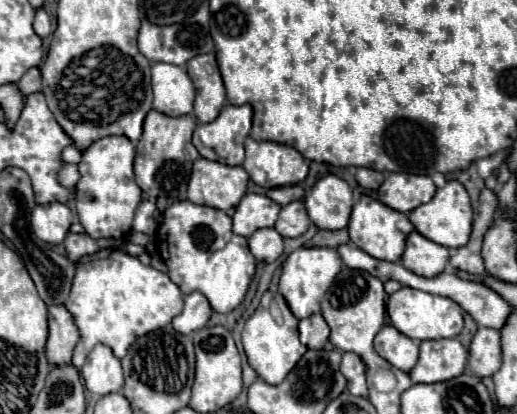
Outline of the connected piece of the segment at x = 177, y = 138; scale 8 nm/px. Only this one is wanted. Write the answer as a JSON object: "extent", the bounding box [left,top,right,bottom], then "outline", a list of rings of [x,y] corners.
{"extent":[134,110,200,200],"outline":[[[150,110],[144,118],[144,134],[136,146],[134,158],[134,174],[136,184],[150,198],[168,198],[168,200],[184,200],[186,186],[190,178],[190,170],[196,158],[200,158],[198,150],[192,144],[192,132],[196,128],[196,120],[192,116],[166,116],[158,110]]]}

